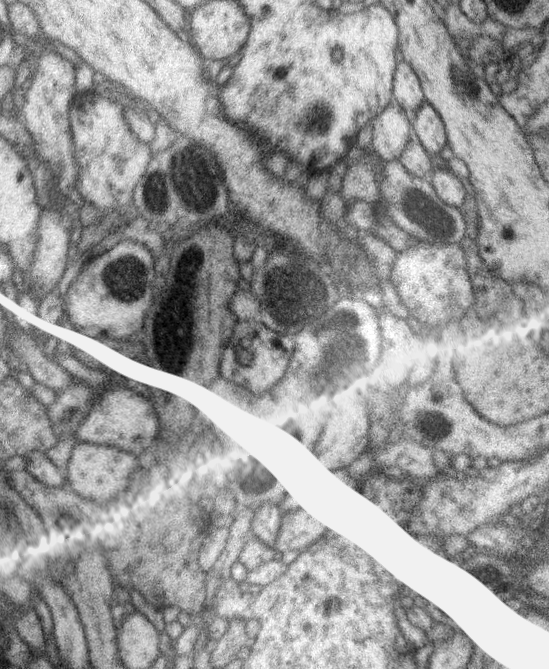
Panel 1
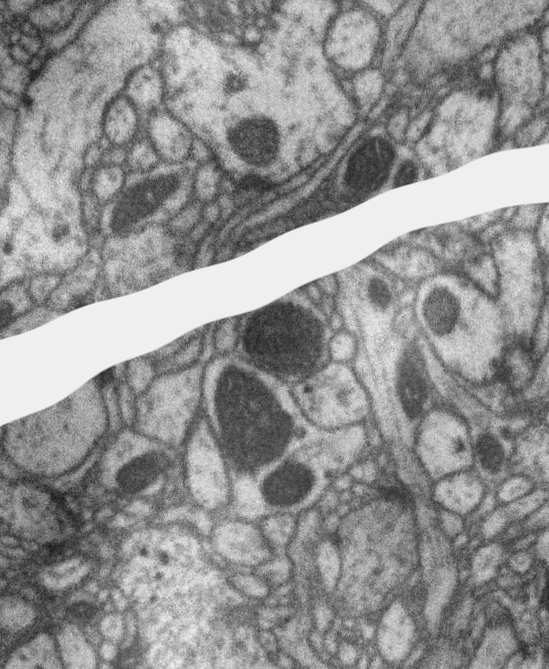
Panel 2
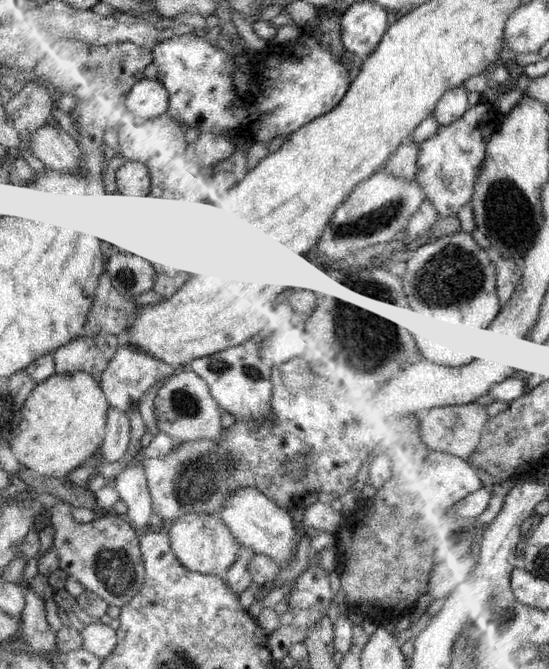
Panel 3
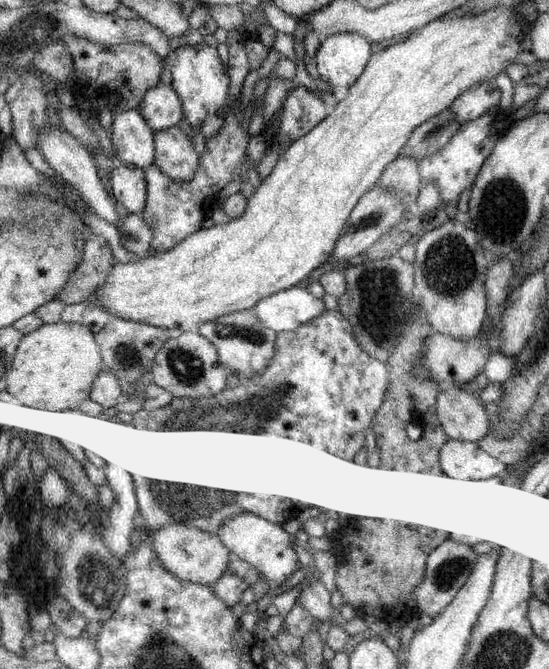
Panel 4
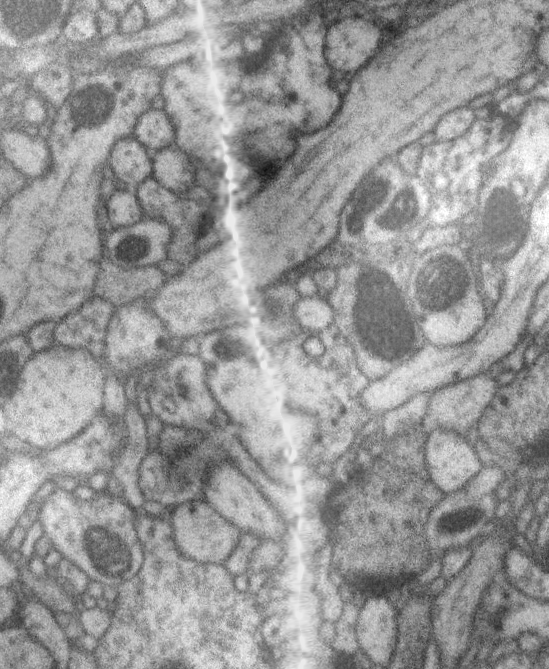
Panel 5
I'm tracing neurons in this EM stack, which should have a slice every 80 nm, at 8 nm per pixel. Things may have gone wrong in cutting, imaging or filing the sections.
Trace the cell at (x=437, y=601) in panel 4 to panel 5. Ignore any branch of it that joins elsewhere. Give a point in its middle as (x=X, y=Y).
(x=454, y=523)

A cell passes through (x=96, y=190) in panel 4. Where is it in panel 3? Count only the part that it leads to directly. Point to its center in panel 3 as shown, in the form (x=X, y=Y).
(x=51, y=144)

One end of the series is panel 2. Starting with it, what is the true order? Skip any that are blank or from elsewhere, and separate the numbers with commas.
2, 1, 5, 3, 4

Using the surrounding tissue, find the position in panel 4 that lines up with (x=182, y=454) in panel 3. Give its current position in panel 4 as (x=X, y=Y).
(x=178, y=414)

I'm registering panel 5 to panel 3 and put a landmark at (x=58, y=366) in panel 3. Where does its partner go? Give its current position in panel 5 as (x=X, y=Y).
(x=54, y=341)

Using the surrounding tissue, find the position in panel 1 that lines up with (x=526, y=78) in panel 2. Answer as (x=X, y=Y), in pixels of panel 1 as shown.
(x=49, y=88)

